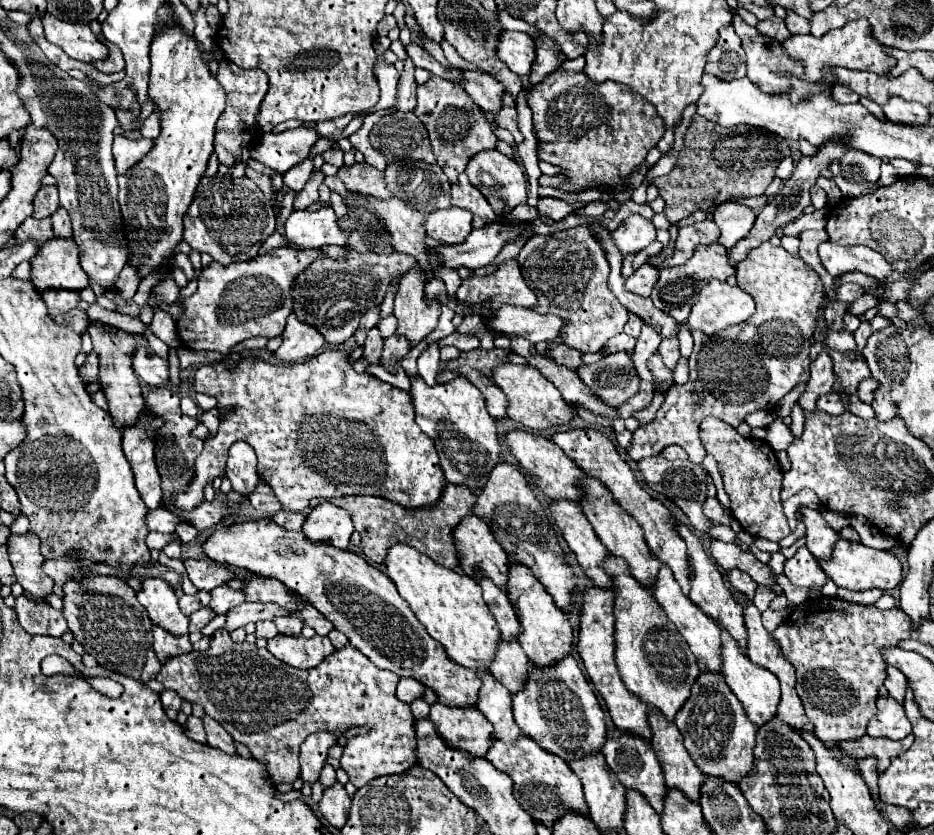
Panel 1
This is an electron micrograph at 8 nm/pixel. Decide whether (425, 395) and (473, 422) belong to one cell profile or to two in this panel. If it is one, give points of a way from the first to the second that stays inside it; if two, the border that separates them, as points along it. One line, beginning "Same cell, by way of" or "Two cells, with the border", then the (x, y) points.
Same cell, by way of (445, 397), (458, 412)

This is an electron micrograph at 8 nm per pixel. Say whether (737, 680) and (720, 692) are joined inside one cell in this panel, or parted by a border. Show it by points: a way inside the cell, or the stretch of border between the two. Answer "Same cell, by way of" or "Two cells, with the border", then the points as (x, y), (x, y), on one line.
Two cells, with the border (721, 672), (728, 687), (730, 687), (732, 693), (736, 695), (747, 711), (748, 719), (751, 719), (752, 723), (758, 726)

